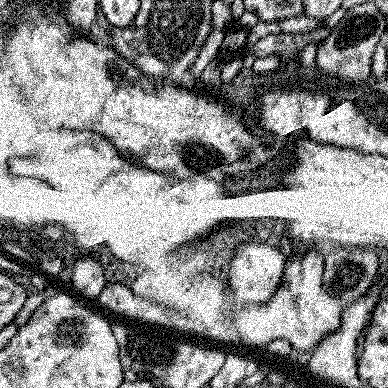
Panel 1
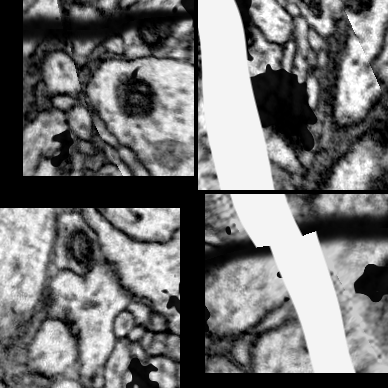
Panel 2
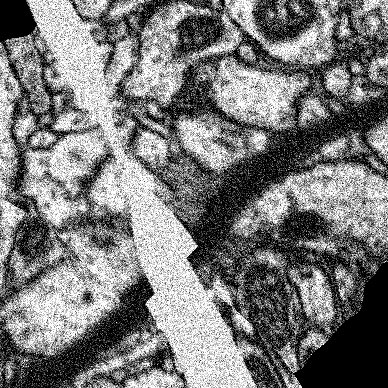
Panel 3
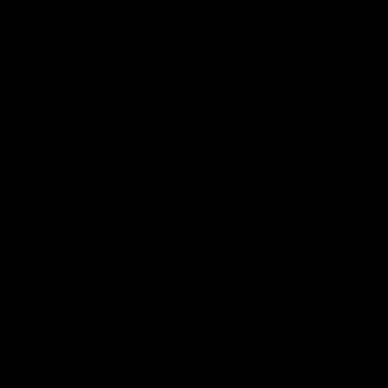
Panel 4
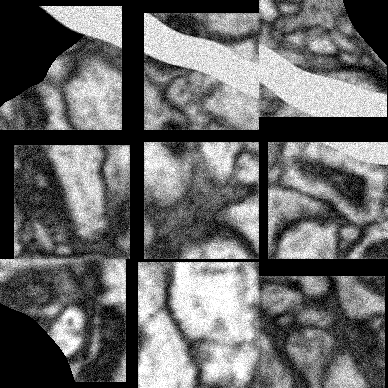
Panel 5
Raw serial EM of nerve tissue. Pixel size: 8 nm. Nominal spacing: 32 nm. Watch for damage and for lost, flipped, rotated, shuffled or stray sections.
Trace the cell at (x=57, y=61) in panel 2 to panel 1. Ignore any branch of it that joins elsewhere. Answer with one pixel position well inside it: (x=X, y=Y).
(x=88, y=275)

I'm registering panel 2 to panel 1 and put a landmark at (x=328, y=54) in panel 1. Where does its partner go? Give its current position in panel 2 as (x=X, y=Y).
(x=323, y=27)

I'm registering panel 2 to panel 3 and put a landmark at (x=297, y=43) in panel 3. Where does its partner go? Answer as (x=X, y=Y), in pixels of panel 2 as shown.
(x=106, y=87)

